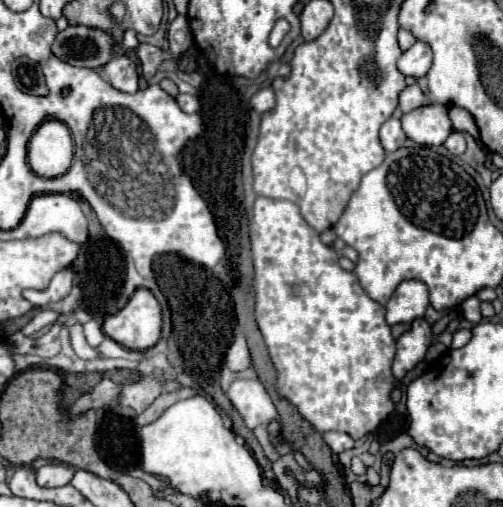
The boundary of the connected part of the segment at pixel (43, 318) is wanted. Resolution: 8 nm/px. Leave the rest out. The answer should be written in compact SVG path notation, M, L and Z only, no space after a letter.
M42 308L42 310L38 310L38 312L34 314L34 318L32 318L24 328L22 328L22 332L24 332L26 336L32 336L32 334L34 334L34 332L38 332L40 328L54 324L54 322L58 320L59 314L60 312L58 312L58 310Z

